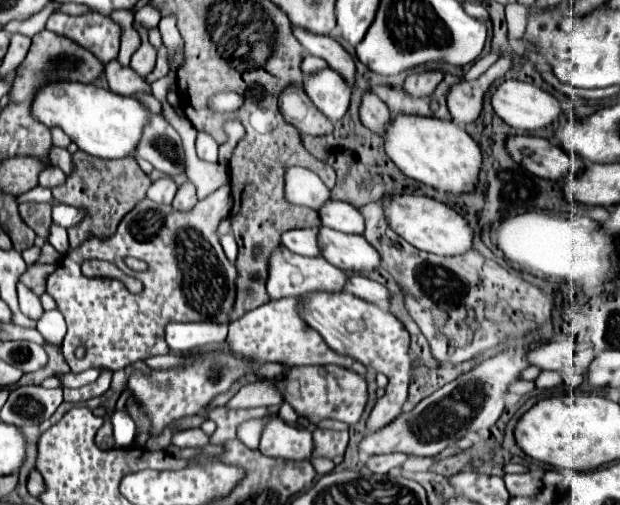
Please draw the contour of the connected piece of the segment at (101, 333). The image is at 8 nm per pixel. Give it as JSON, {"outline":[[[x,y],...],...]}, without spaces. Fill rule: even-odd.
{"outline":[[[220,187],[212,195],[208,195],[202,203],[198,203],[192,211],[188,213],[174,213],[158,209],[158,205],[152,205],[152,201],[144,199],[142,205],[136,205],[132,213],[128,213],[122,223],[118,225],[118,231],[112,237],[88,237],[84,243],[80,243],[76,249],[68,251],[56,271],[48,277],[46,293],[56,301],[58,311],[64,315],[68,333],[62,341],[62,353],[66,363],[74,373],[80,373],[90,367],[108,367],[110,371],[124,369],[126,365],[138,361],[138,359],[148,359],[152,355],[166,355],[168,347],[164,345],[164,339],[160,337],[160,329],[168,325],[168,321],[214,321],[220,325],[230,323],[230,313],[234,309],[236,301],[236,277],[238,271],[236,267],[228,261],[224,255],[224,249],[218,239],[218,223],[222,217],[228,217],[232,207],[232,195],[230,187]],[[126,257],[136,257],[142,259],[150,265],[146,273],[134,273],[130,267],[126,267],[124,259]],[[90,259],[102,259],[114,263],[120,271],[124,271],[130,277],[136,277],[144,283],[142,293],[132,295],[122,281],[118,279],[106,279],[106,277],[86,277],[80,267],[84,261]],[[84,343],[86,345],[86,357],[76,359],[74,349]]]}

